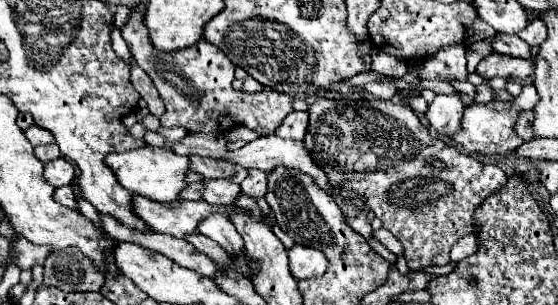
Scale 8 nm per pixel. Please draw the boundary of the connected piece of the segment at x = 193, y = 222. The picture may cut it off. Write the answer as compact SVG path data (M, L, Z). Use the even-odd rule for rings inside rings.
M133 196L133 210L135 214L153 230L157 232L167 232L175 238L183 238L185 234L195 234L197 224L213 214L213 212L223 212L231 214L231 206L209 206L205 200L189 202L189 200L179 200L173 206L161 206L161 202L149 202L149 198Z

